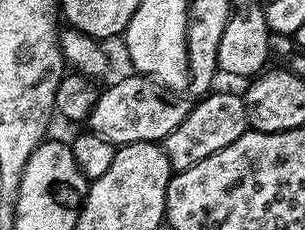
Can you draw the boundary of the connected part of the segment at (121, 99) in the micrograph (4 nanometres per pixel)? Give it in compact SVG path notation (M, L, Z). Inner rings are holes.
M128 73L108 89L102 89L86 123L91 132L100 134L115 146L136 144L137 142L165 142L166 137L184 119L192 108L187 98L173 93L153 78L145 78L141 74Z

